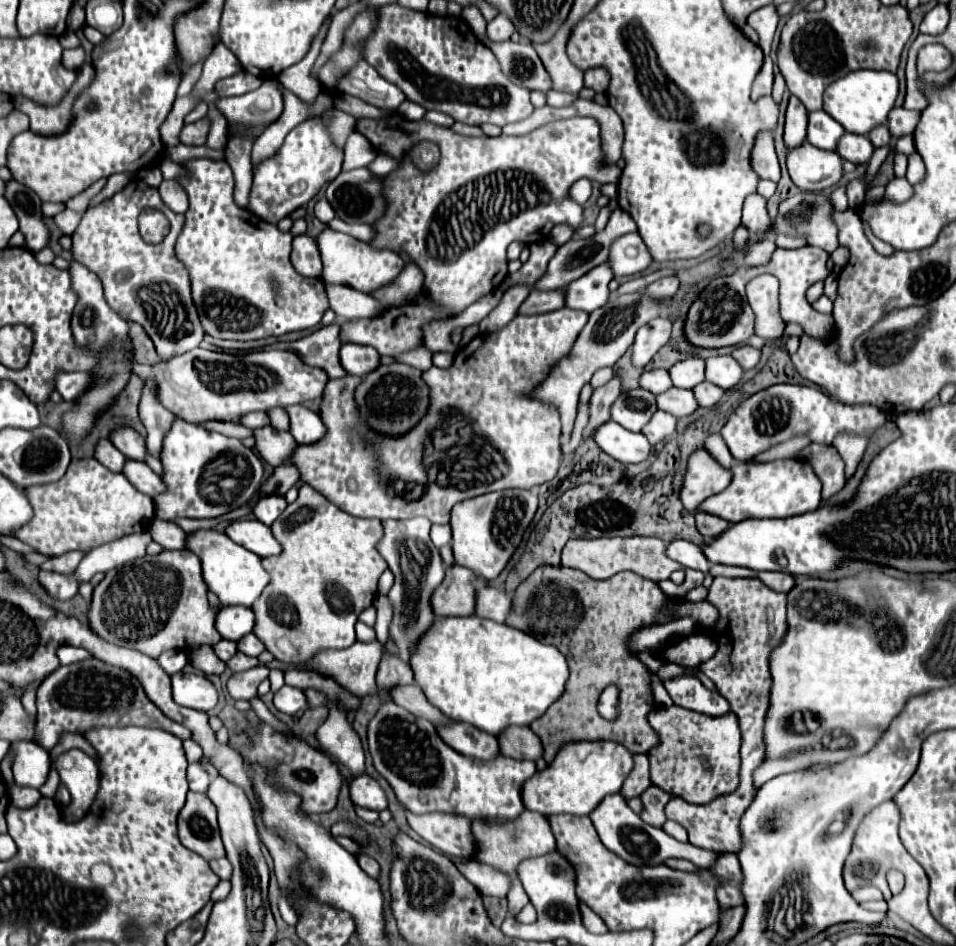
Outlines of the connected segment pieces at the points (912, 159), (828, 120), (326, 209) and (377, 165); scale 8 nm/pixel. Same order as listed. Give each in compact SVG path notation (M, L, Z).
M913 152L909 156L909 166L907 166L907 180L923 180L921 176L925 176L925 166L923 160L917 152Z
M817 110L809 114L809 130L807 130L807 142L811 142L817 148L823 150L837 150L839 138L845 134L839 122L835 122L827 112Z
M321 198L321 200L315 204L315 216L317 216L321 222L325 222L325 224L335 218L335 212L333 212L333 208L329 206L329 202L327 202L325 198Z
M378 154L371 166L369 166L369 170L375 172L377 176L387 176L397 168L399 168L398 162L386 154Z

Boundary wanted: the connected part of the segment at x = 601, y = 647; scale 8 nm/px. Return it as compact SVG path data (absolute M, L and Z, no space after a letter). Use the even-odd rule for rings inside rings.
M541 566L537 568L513 594L513 608L507 618L507 624L523 630L531 636L535 636L543 644L551 644L559 648L569 662L569 682L565 688L565 694L541 716L531 724L531 730L541 738L543 742L543 758L547 764L551 764L561 750L563 744L569 742L579 742L579 740L613 740L629 748L631 752L647 754L653 746L659 744L657 732L647 722L647 716L651 712L651 704L657 704L653 698L653 688L651 688L651 670L629 650L629 640L633 634L637 634L641 628L651 628L667 622L675 622L679 618L691 616L695 626L709 626L717 622L717 608L709 604L707 600L703 602L671 602L663 590L659 588L657 582L645 580L643 576L637 576L635 572L619 572L607 580L593 580L587 574L581 574L581 570L573 568L563 568L563 566ZM615 682L619 686L619 718L615 722L609 722L599 716L597 712L597 700L603 688Z

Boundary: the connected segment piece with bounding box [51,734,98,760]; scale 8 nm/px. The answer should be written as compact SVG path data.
M63 734L63 738L61 738L59 746L55 746L55 748L53 748L51 758L55 760L55 756L57 756L57 754L61 754L61 752L65 752L65 750L69 750L69 748L79 748L92 758L98 759L96 750L90 743L88 743L87 740L85 740L85 738L83 738L83 736L79 736L79 734Z

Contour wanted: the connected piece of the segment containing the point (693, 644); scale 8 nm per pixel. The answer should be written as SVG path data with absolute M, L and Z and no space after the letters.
M691 634L685 636L679 644L669 646L663 654L667 662L675 662L681 666L697 666L709 658L713 658L717 652L717 642L705 634Z

